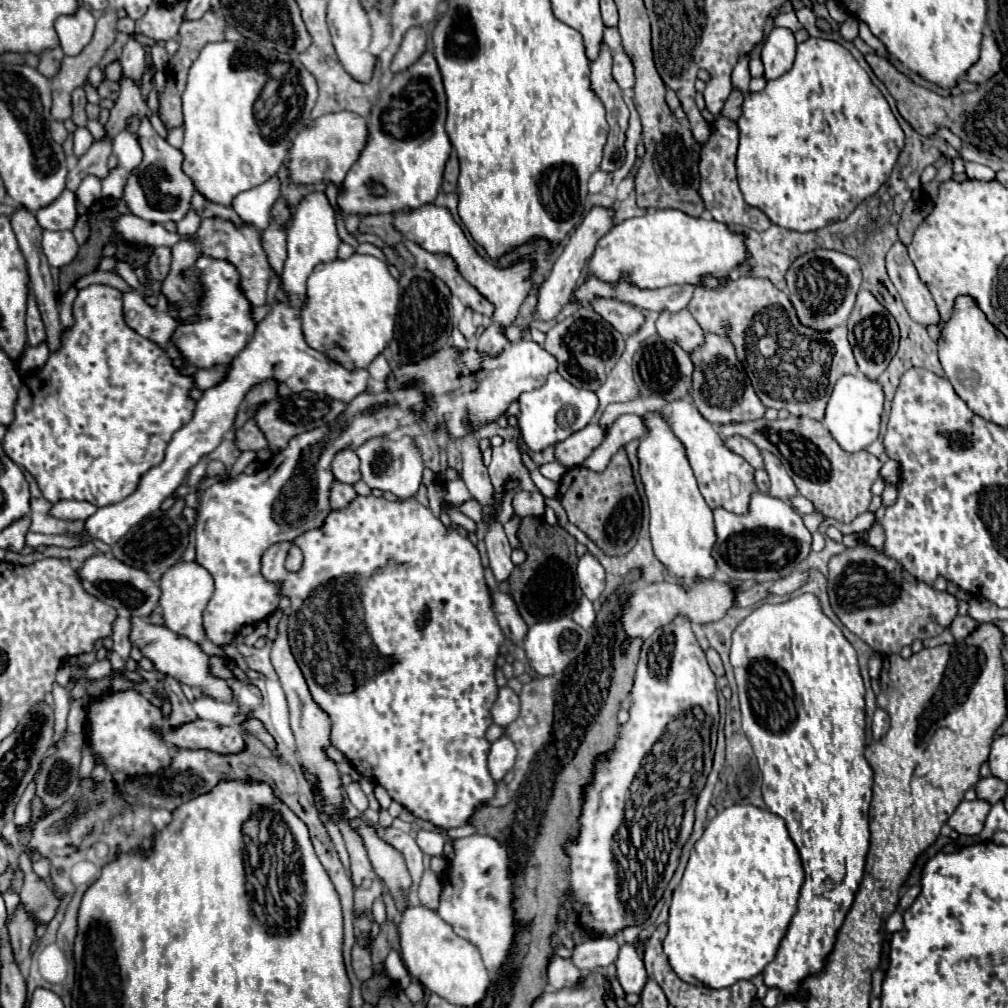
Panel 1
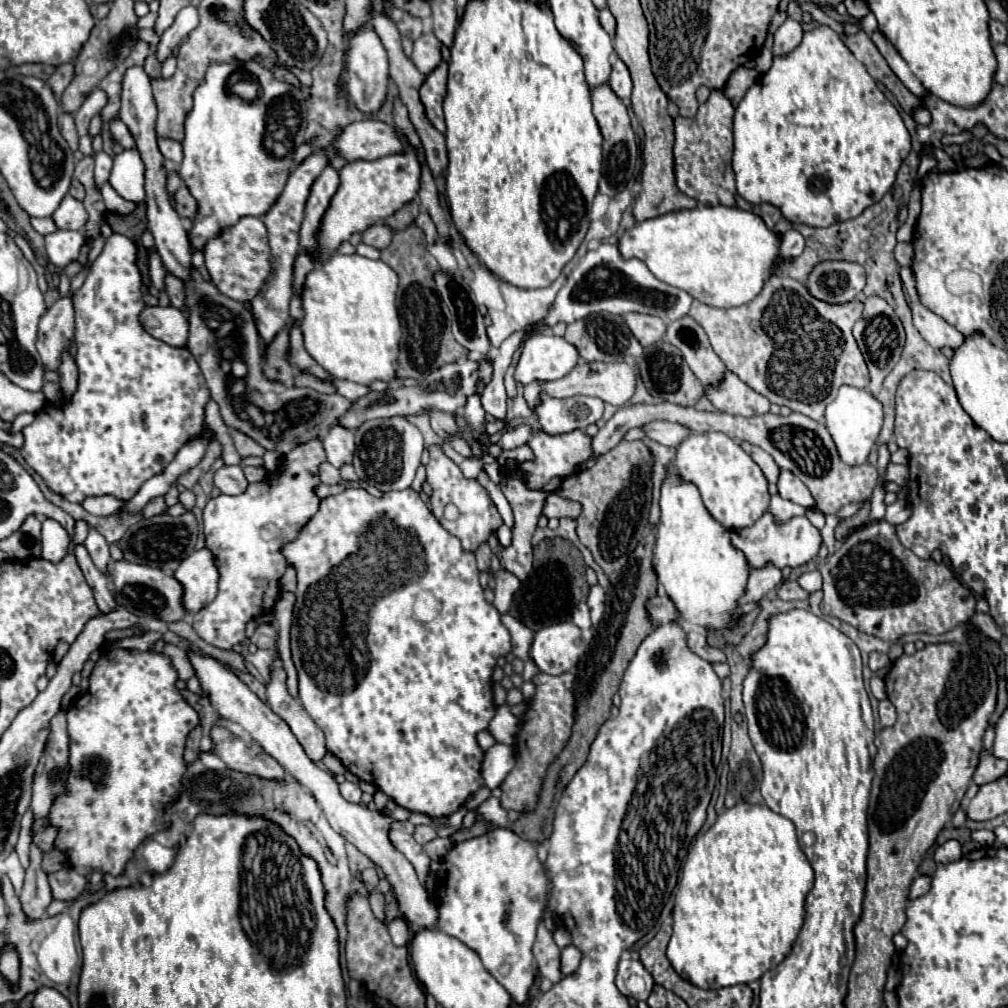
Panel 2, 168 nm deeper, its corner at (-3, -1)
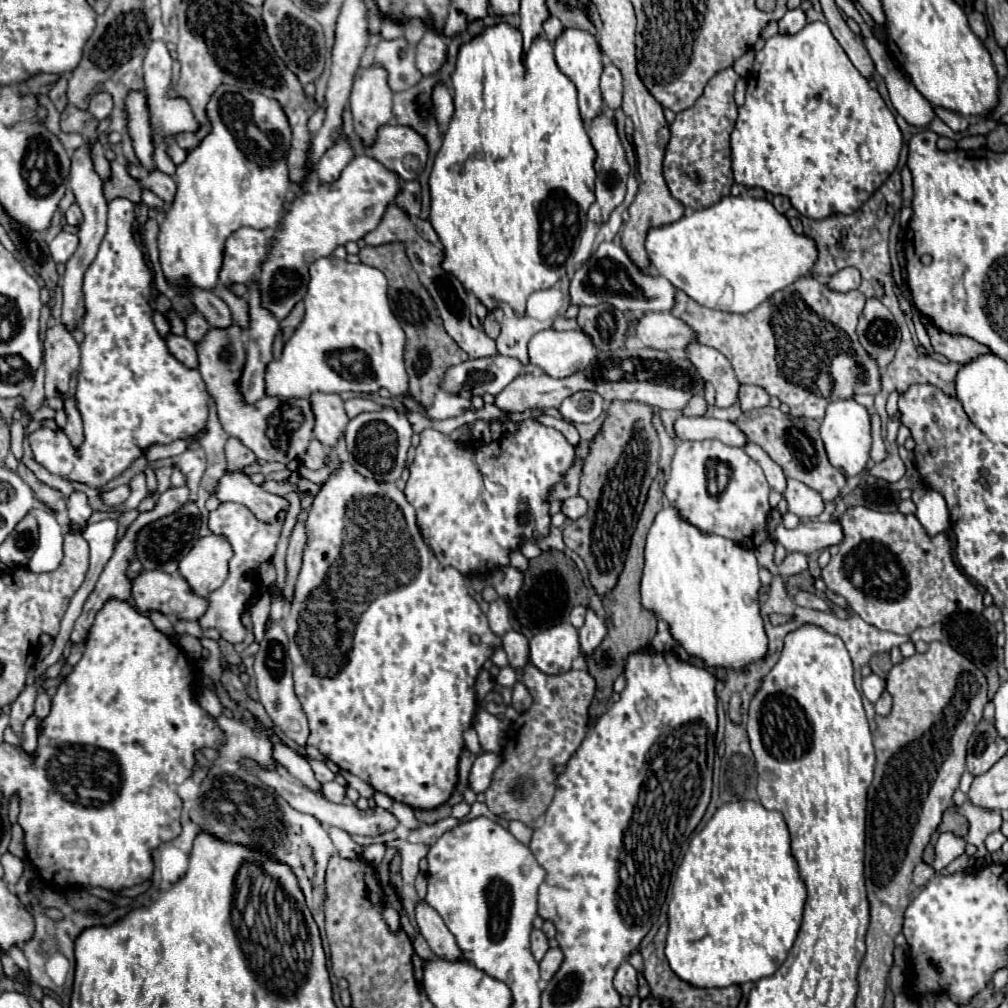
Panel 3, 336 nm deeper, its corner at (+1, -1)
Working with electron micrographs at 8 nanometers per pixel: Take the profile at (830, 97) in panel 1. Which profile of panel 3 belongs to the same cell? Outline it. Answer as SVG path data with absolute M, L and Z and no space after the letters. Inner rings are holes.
M823 21L807 23L795 35L773 35L771 39L767 39L765 47L761 51L757 51L755 63L753 63L751 71L755 71L755 73L749 73L749 77L747 77L745 105L739 107L739 119L737 119L737 125L735 125L735 129L733 129L733 133L730 136L732 151L731 167L733 175L735 175L735 183L745 185L745 187L761 187L761 189L765 189L769 193L787 195L791 199L791 205L801 215L811 217L811 219L823 219L823 217L829 217L831 213L845 213L845 215L847 213L855 213L863 205L863 201L867 201L867 197L871 197L871 193L897 167L901 145L903 145L903 137L901 137L901 131L899 131L899 127L895 123L895 117L887 109L887 105L881 99L881 95L869 85L869 81L863 81L863 75L849 61L847 53L843 51L843 47L839 45L839 41L833 37L829 25L823 23Z

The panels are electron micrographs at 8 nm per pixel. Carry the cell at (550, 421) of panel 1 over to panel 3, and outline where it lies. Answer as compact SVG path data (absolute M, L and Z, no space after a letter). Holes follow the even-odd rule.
M577 391L561 403L561 415L571 423L591 423L603 413L603 397L595 391Z

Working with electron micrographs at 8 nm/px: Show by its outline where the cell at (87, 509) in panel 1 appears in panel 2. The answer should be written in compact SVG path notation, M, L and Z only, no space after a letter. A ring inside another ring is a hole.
M87 497L83 501L85 511L91 515L111 515L119 505L123 505L123 501L115 501L115 497Z

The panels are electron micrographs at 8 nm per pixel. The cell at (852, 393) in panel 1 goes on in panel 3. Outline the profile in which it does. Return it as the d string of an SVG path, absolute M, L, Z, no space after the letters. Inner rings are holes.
M841 399L831 403L821 423L821 439L825 443L825 451L833 467L841 469L847 477L859 475L867 467L869 451L871 451L871 425L869 425L867 409L855 403L853 399Z

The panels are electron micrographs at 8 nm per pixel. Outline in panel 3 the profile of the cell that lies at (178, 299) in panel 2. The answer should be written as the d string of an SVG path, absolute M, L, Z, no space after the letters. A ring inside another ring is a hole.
M201 313L189 315L187 321L185 321L185 327L187 327L187 333L185 335L193 343L201 343L203 337L207 335L207 331L209 331L209 325L207 325L207 321L205 321L205 317Z

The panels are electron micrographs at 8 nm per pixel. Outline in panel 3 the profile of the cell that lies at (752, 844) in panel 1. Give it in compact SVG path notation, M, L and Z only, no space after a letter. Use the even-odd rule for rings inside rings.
M745 801L745 803L725 803L723 807L717 809L717 813L709 819L709 823L691 839L683 861L677 869L677 879L675 879L670 891L672 899L669 903L669 933L666 937L665 956L671 969L687 983L695 987L729 987L729 985L741 985L747 981L759 981L763 977L771 977L779 965L787 959L787 953L797 937L797 931L801 927L801 915L803 915L803 905L807 897L807 889L799 877L799 869L795 865L795 859L791 857L791 841L789 841L789 831L783 821L783 815L779 811L769 811L763 805L755 801Z

